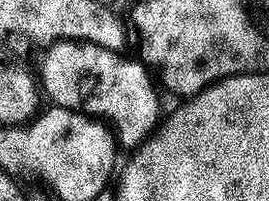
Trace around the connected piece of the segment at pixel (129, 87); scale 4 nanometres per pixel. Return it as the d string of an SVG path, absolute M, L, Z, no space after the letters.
M56 40L44 52L47 53L43 56L43 65L40 66L39 72L37 71L42 91L46 95L48 92L51 96L71 96L69 107L74 112L83 112L87 116L96 118L106 118L113 125L118 143L122 147L124 144L127 150L138 148L159 127L161 123L161 115L159 116L160 89L142 59L130 60L127 54L110 52L105 50L105 46L97 46L84 40Z

